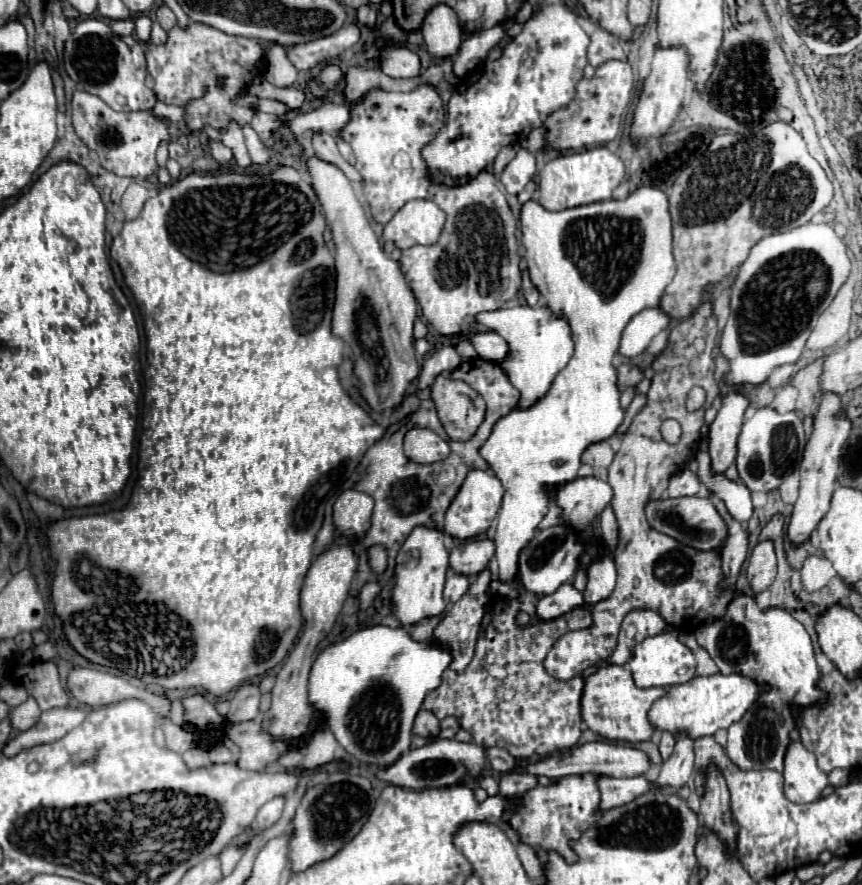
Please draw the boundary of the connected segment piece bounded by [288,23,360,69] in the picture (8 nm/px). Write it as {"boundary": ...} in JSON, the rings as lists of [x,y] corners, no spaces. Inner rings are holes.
{"boundary":[[[346,23],[338,33],[314,39],[304,45],[288,47],[288,59],[296,69],[310,69],[326,59],[342,55],[348,47],[360,41],[360,27],[356,23]]]}

